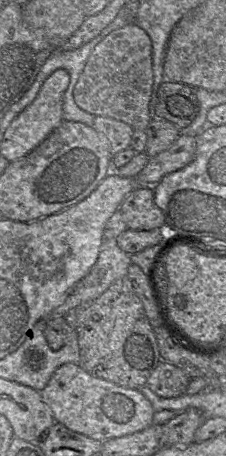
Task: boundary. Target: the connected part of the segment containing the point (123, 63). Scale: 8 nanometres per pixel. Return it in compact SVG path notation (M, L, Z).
M129 23L105 36L92 50L74 87L76 105L94 115L112 118L130 125L134 130L147 128L151 121L149 102L153 88L152 43L147 33L135 23Z

